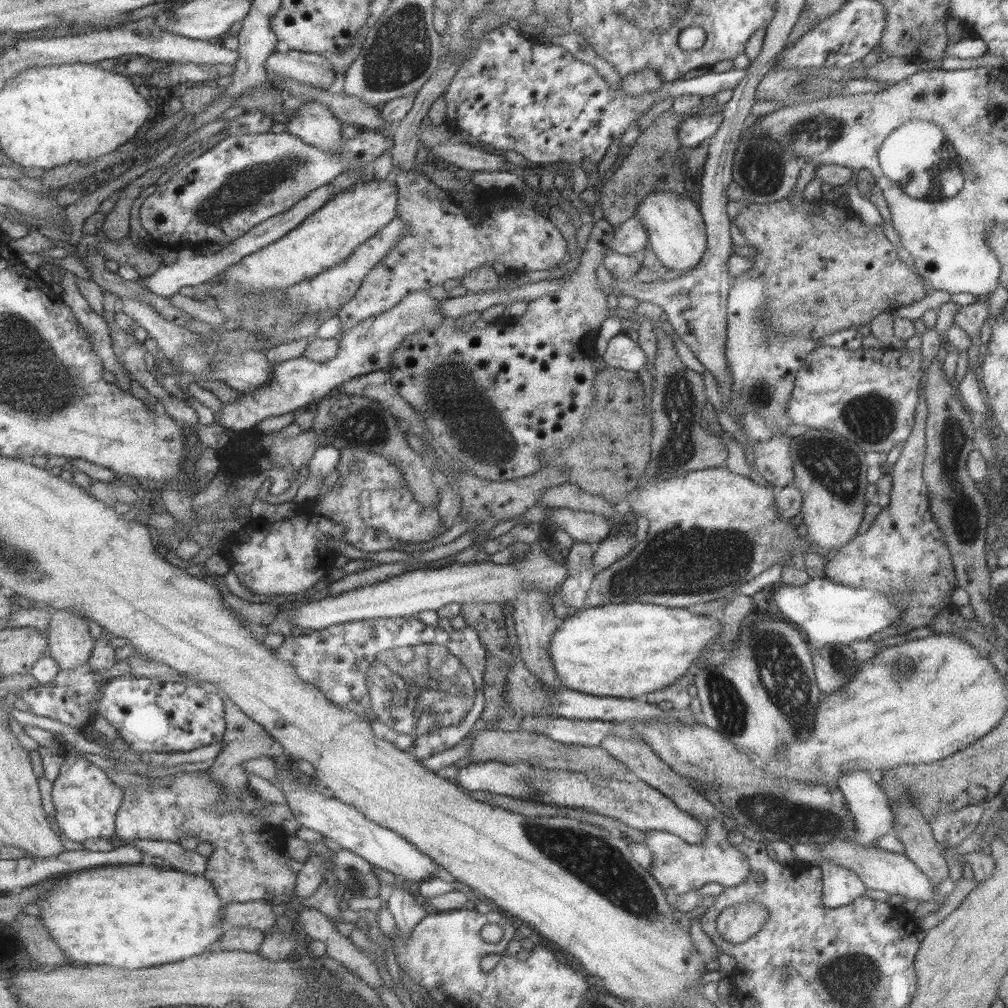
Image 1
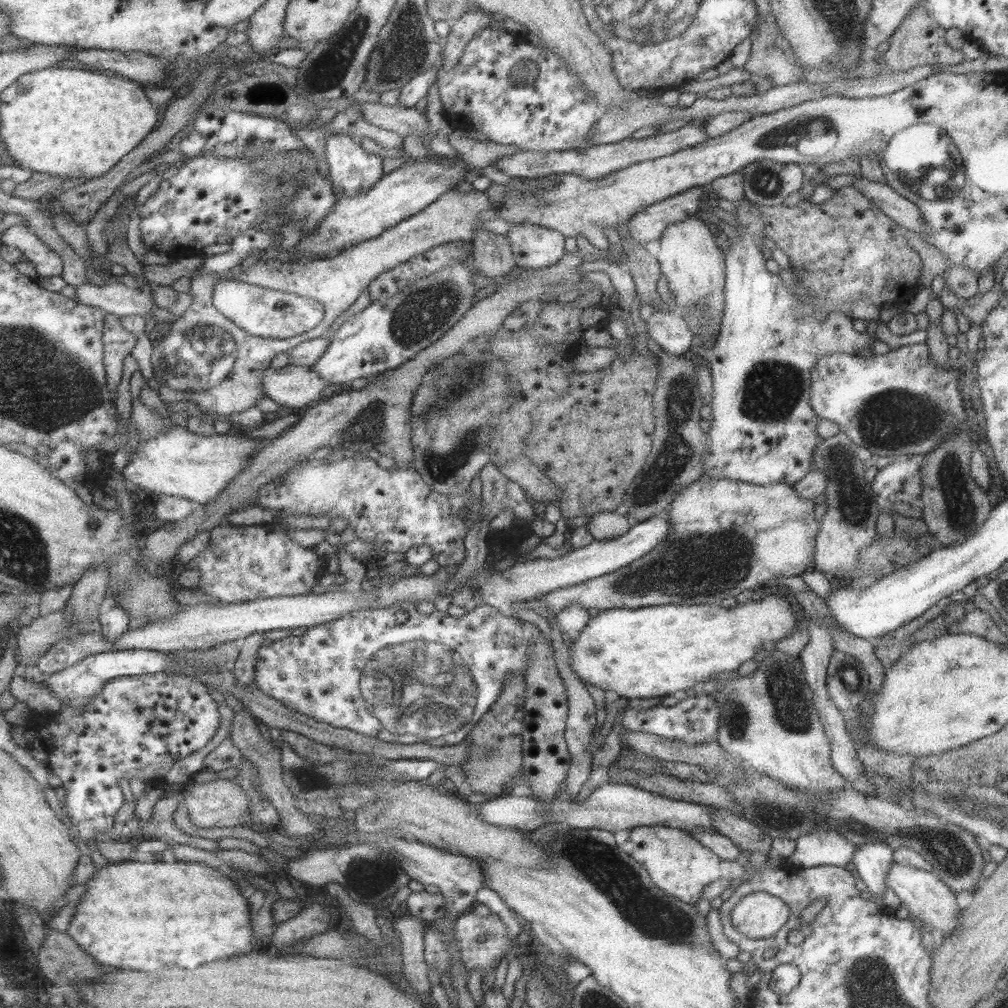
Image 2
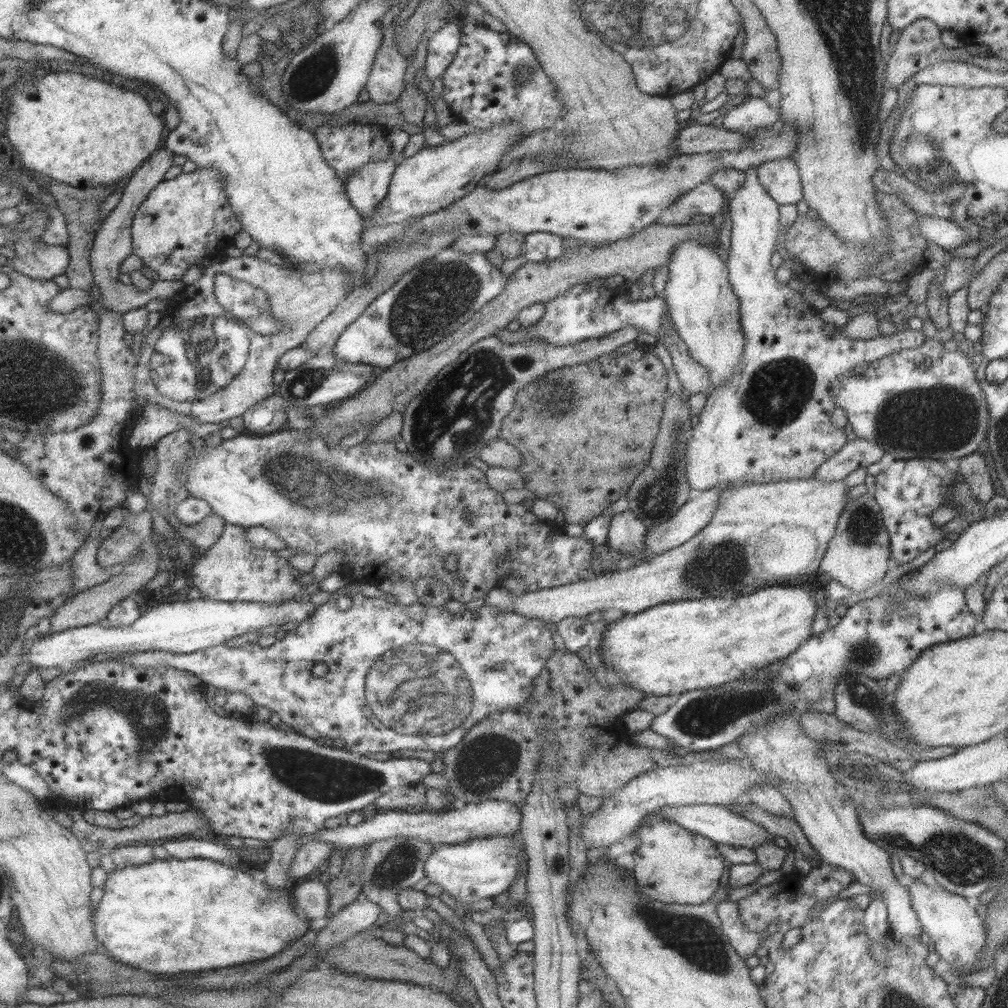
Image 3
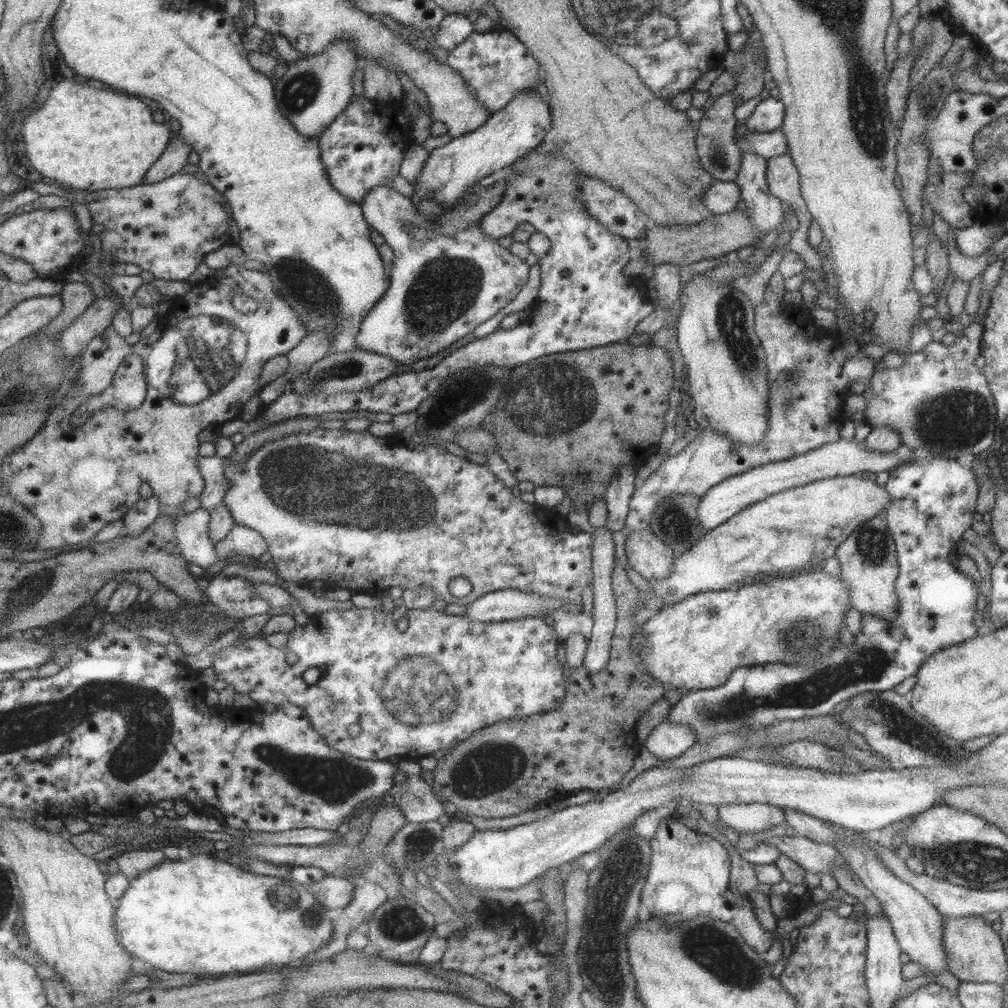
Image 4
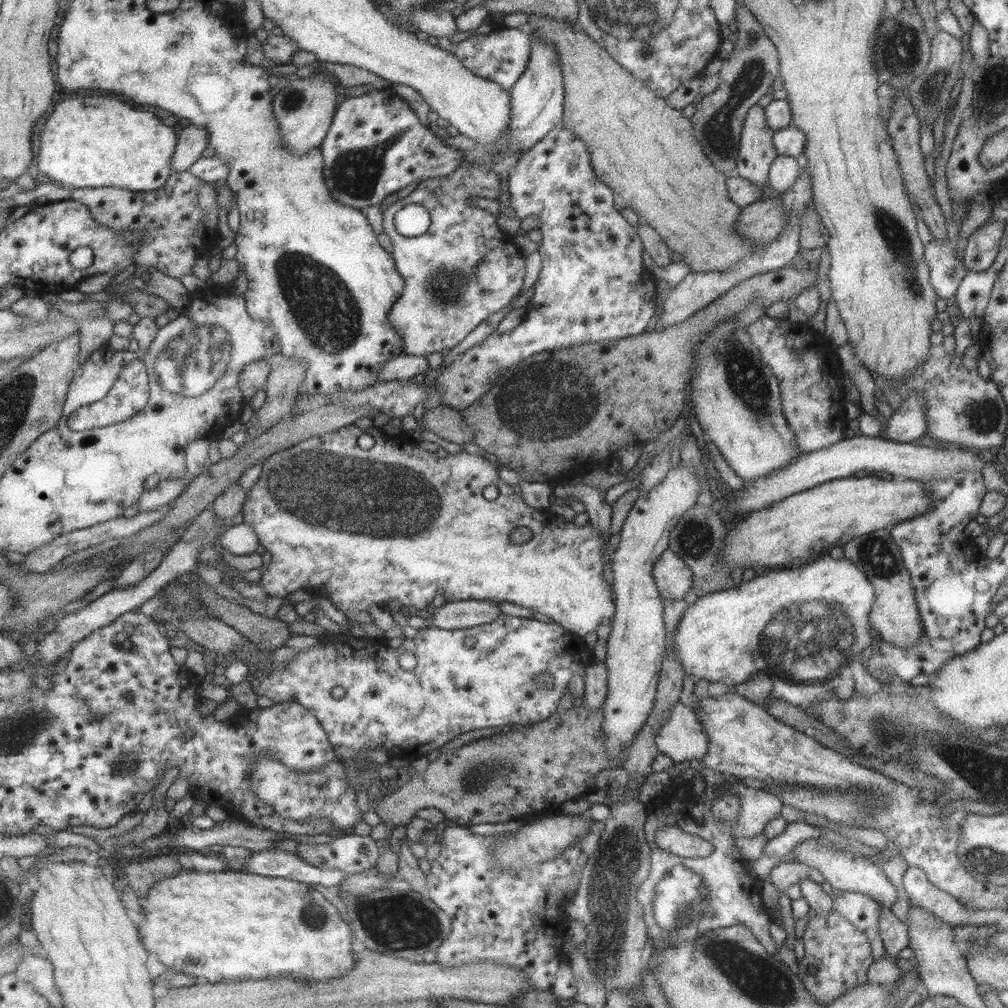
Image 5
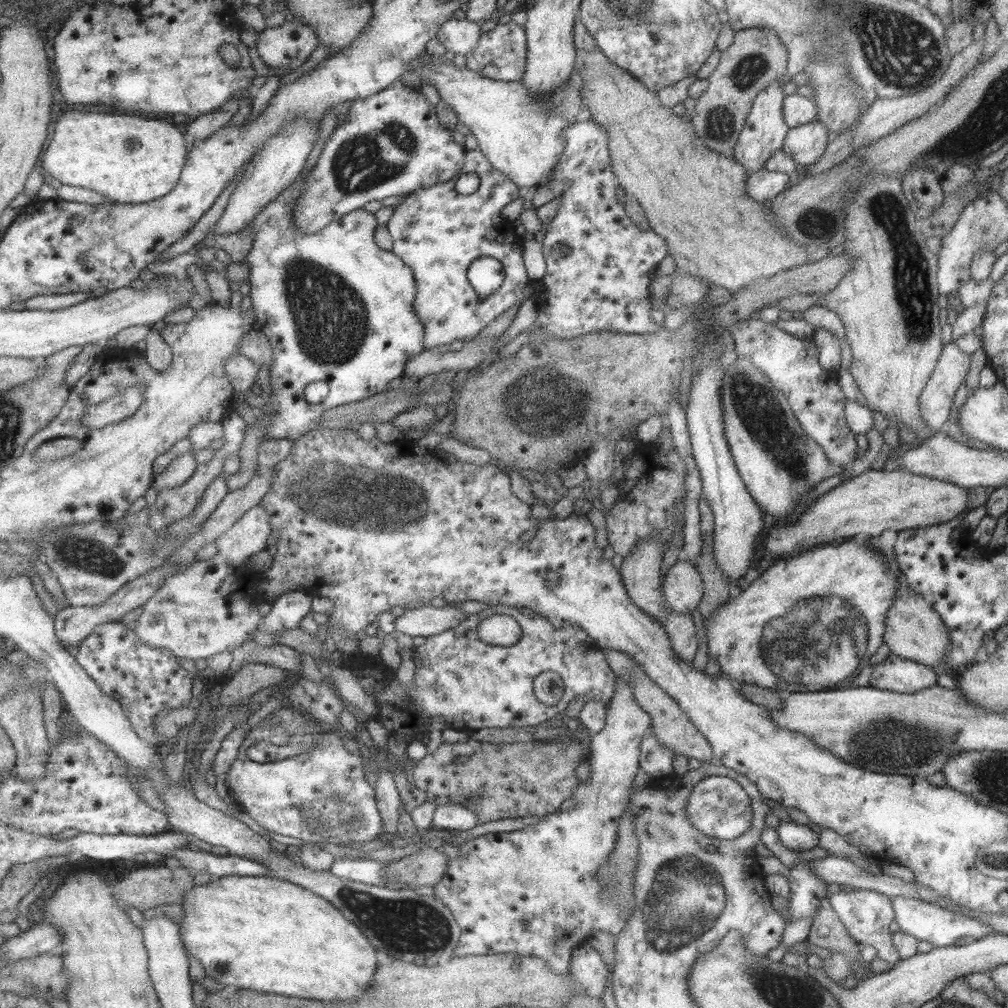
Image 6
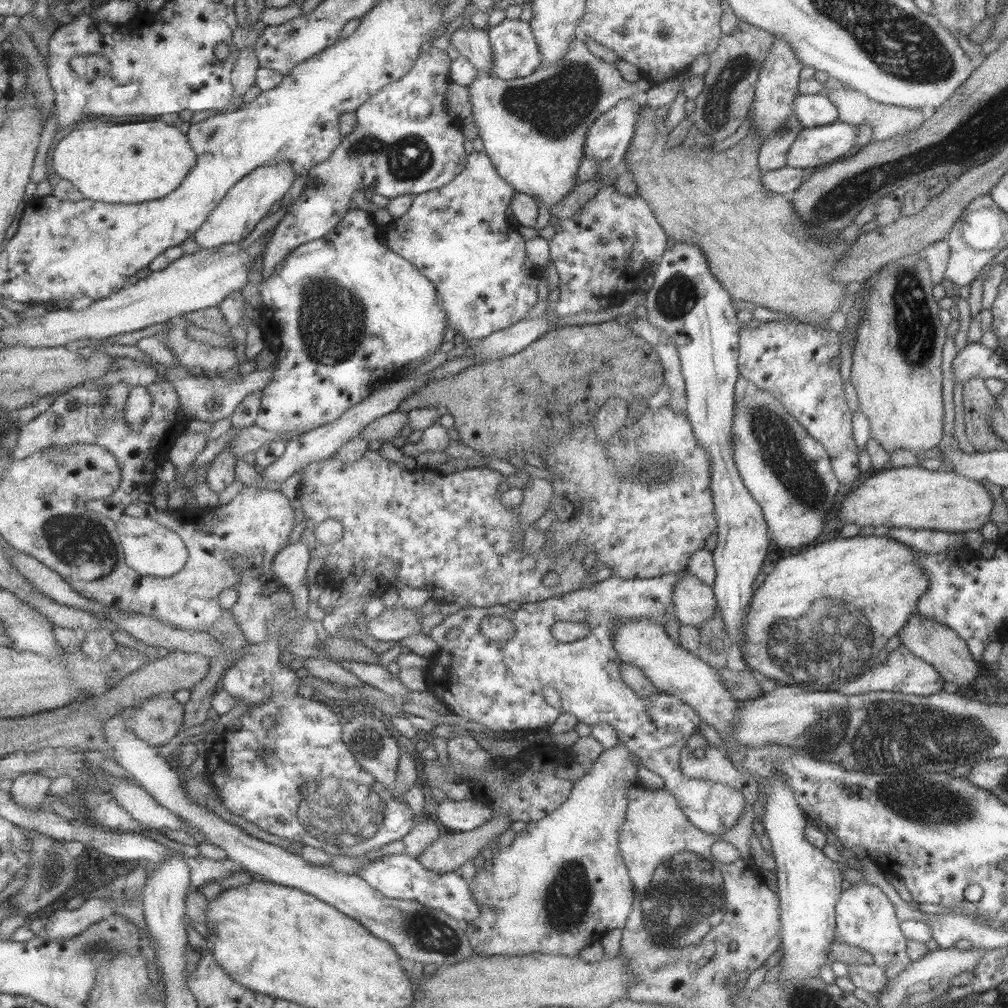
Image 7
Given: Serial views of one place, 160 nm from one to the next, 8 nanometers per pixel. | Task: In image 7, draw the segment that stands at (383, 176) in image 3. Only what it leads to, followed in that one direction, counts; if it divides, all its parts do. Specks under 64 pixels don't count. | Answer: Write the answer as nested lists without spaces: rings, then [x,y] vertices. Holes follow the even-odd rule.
[[[483,150],[472,151],[466,156],[463,170],[451,182],[414,195],[405,214],[392,219],[382,229],[388,249],[410,262],[434,285],[438,305],[446,314],[447,328],[461,334],[467,342],[481,340],[521,321],[524,314],[538,301],[539,272],[528,261],[525,241],[521,237],[505,236],[511,228],[505,209],[515,193],[516,190],[497,174]]]

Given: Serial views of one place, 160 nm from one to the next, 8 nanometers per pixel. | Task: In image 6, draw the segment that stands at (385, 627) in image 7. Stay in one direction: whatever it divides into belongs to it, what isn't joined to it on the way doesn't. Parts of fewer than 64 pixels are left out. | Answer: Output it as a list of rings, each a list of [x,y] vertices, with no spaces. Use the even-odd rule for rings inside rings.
[[[450,604],[443,608],[423,605],[404,610],[403,614],[394,620],[394,630],[411,637],[429,637],[457,626],[466,617],[465,612],[453,608]]]

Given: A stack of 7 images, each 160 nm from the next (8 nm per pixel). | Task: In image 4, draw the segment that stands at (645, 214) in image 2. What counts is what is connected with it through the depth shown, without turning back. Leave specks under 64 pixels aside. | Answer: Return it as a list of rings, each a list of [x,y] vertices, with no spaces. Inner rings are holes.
[[[713,181],[702,194],[702,203],[712,214],[725,214],[740,209],[739,190],[734,181]]]

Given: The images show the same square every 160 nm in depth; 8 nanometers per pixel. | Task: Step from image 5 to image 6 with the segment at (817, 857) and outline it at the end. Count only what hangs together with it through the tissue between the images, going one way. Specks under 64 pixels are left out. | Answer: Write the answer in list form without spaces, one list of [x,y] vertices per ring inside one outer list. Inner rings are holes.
[[[900,896],[889,898],[894,912],[894,921],[899,930],[910,934],[918,942],[925,941],[933,947],[947,947],[955,944],[955,940],[965,937],[968,940],[979,940],[983,936],[991,936],[994,932],[986,922],[979,922],[972,917],[955,914],[936,904],[929,904],[919,899]]]

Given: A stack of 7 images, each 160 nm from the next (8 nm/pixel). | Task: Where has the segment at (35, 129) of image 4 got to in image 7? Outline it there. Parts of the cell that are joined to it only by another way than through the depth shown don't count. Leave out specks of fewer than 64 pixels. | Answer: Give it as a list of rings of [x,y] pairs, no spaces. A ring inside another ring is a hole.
[[[99,120],[79,121],[59,140],[51,154],[53,170],[59,178],[70,181],[84,199],[111,204],[135,204],[157,200],[175,190],[196,161],[186,135],[165,122],[113,124]]]

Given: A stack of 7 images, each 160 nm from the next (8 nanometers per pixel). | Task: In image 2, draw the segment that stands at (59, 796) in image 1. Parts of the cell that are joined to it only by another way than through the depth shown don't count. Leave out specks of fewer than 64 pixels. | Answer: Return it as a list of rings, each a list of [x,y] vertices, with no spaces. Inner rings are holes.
[[[159,671],[153,674],[142,674],[130,677],[115,677],[106,682],[101,689],[101,692],[93,698],[93,700],[85,707],[81,709],[70,708],[66,704],[61,703],[59,711],[55,712],[37,712],[32,716],[27,717],[25,723],[29,724],[29,730],[31,737],[25,748],[34,756],[35,759],[42,762],[44,767],[48,768],[48,772],[54,774],[59,778],[60,787],[64,790],[62,811],[65,812],[65,816],[69,819],[69,822],[75,827],[77,831],[76,842],[93,843],[95,842],[96,833],[105,833],[110,831],[114,827],[114,817],[118,814],[119,808],[124,804],[121,791],[118,787],[118,781],[120,778],[129,780],[132,776],[138,778],[145,784],[151,784],[152,786],[161,787],[164,784],[164,774],[167,769],[180,758],[203,748],[209,739],[217,732],[217,726],[219,726],[219,712],[217,711],[217,703],[207,691],[207,687],[196,678],[187,678],[186,676],[177,676],[176,674],[167,674],[166,671]]]

